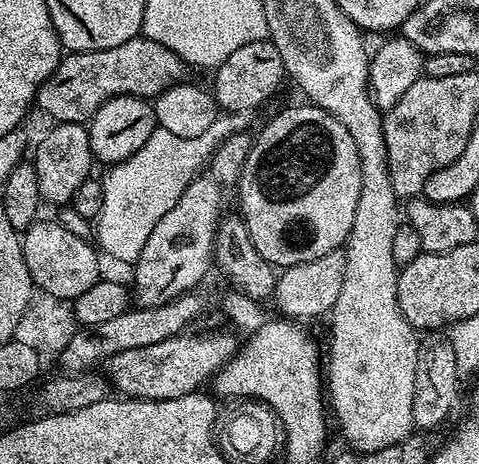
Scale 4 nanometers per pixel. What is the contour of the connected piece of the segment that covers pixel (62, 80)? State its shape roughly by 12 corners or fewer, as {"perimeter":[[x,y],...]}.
{"perimeter":[[139,35],[67,52],[38,89],[55,122],[187,80],[176,51]]}

